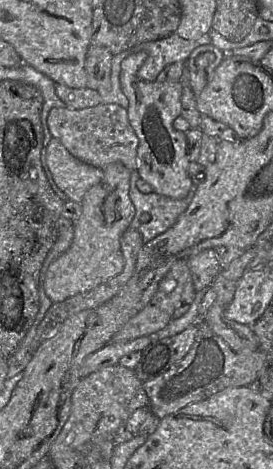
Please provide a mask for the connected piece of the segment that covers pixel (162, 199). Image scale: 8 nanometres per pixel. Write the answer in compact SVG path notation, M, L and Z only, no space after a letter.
M137 169L131 170L129 197L134 205L135 215L129 227L141 233L145 244L167 231L177 221L189 206L199 184L192 183L187 196L177 200L154 191L143 194L136 186L139 178Z

